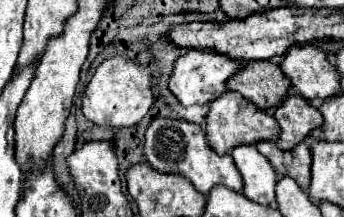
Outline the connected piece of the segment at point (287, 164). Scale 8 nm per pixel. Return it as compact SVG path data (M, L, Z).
M259 141L259 145L255 145L255 147L259 149L261 155L265 155L269 159L269 163L273 165L273 169L279 177L283 177L283 175L293 177L303 191L309 187L311 151L309 151L307 143L299 143L299 145L295 145L295 149L289 149L289 151L281 151L271 141Z

